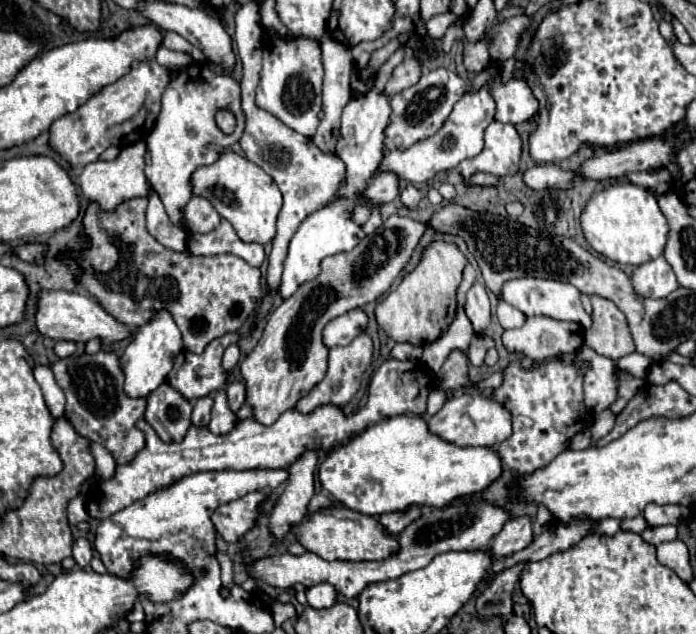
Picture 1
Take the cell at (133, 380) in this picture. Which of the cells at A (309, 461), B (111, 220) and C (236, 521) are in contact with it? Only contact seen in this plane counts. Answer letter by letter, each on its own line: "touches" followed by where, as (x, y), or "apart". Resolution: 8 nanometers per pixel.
A: apart
B: touches (173, 321)
C: apart

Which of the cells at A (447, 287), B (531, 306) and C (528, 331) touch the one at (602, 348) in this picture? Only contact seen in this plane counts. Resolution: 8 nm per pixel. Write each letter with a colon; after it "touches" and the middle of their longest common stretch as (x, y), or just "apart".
A: apart
B: touches (591, 324)
C: touches (583, 337)

